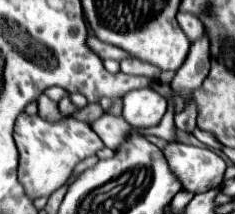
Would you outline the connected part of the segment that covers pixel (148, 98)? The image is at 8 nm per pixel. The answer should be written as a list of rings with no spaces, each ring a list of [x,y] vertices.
[[[135,89],[123,97],[123,119],[133,127],[153,127],[161,121],[167,101],[153,89]]]

